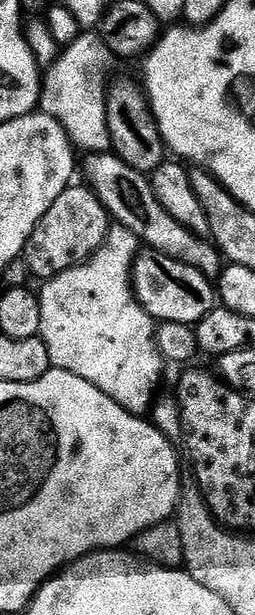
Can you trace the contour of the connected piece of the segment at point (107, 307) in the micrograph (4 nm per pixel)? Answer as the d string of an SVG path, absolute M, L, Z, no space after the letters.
M119 224L113 225L103 244L85 262L71 266L57 278L47 279L41 285L44 287L38 290L42 308L42 324L38 336L46 344L52 366L94 384L104 395L110 396L136 417L143 417L151 411L156 400L153 393L162 378L165 365L156 343L157 323L144 311L144 305L136 298L132 284L132 267L141 250L142 243L134 232Z

